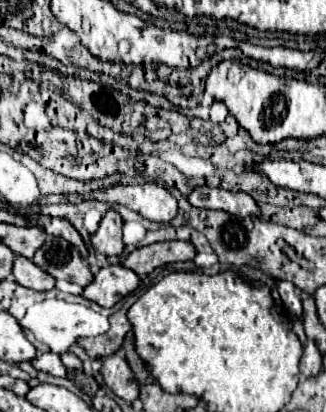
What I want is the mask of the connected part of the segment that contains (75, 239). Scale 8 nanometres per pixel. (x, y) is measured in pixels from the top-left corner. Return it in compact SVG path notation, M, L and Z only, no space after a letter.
M42 215L42 217L36 219L36 223L38 223L40 227L44 227L46 233L70 241L70 243L80 251L82 257L88 257L88 249L86 249L84 241L82 241L80 233L78 233L76 227L72 227L72 223L68 223L66 219L60 219L60 217L44 217L44 215Z

